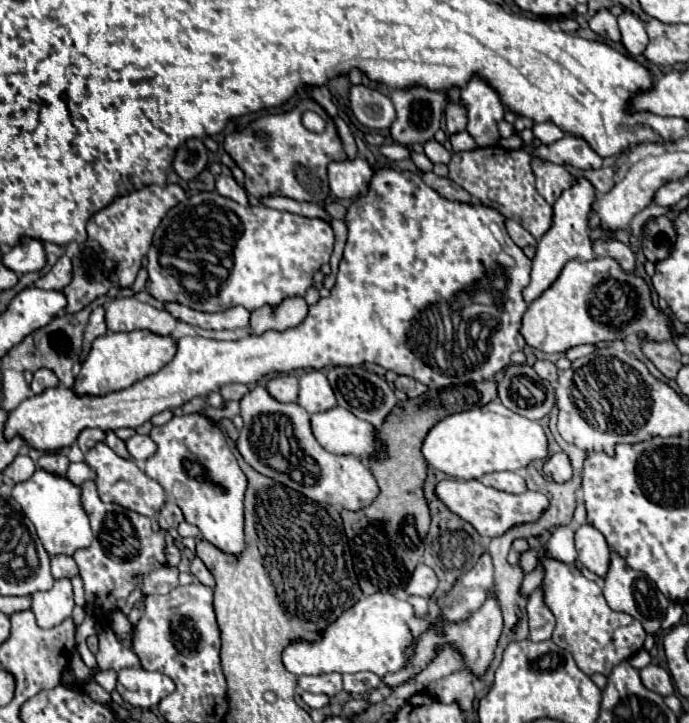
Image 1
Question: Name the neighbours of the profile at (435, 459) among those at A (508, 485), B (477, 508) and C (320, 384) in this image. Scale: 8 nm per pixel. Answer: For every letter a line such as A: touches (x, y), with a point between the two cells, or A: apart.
A: touches (498, 471)
B: touches (463, 478)
C: apart

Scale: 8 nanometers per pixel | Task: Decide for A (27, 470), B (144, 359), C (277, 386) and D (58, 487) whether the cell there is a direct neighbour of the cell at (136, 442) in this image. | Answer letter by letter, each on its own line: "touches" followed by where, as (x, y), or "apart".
A: apart
B: apart
C: apart
D: apart

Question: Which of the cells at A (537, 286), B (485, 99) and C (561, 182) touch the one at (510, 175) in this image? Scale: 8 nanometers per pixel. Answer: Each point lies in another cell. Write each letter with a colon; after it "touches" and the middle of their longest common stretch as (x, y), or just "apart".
A: touches (550, 224)
B: touches (486, 146)
C: touches (535, 183)

